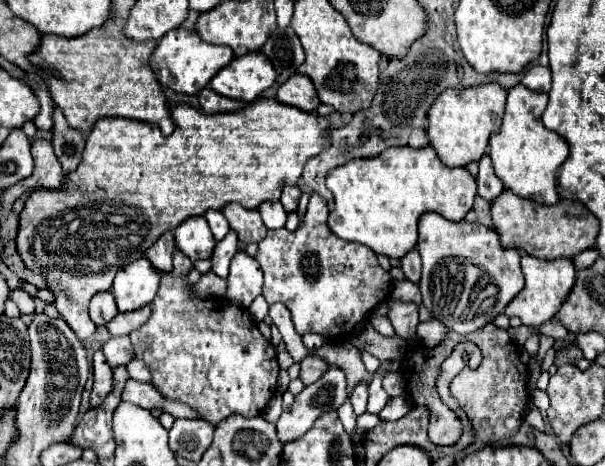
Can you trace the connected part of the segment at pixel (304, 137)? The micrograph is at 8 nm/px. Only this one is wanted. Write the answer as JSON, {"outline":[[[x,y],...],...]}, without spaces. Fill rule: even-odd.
{"outline":[[[257,98],[257,100],[253,100],[253,104],[247,104],[243,110],[237,110],[237,112],[205,114],[201,110],[195,110],[189,104],[175,104],[175,106],[169,108],[169,112],[171,112],[171,118],[175,122],[175,130],[167,138],[159,132],[159,128],[155,128],[151,124],[145,124],[145,122],[137,122],[137,120],[129,120],[129,118],[101,118],[101,120],[97,120],[93,124],[93,128],[87,132],[85,148],[83,148],[83,154],[81,154],[81,164],[77,166],[77,170],[73,170],[73,172],[69,172],[65,176],[65,186],[55,188],[55,190],[35,188],[33,192],[29,192],[29,196],[25,200],[25,206],[21,210],[19,232],[17,232],[17,252],[19,252],[21,260],[25,262],[25,266],[29,270],[41,272],[41,276],[45,276],[45,280],[49,284],[49,292],[53,292],[53,296],[55,296],[53,306],[57,308],[59,316],[69,324],[69,328],[77,334],[77,338],[81,342],[87,342],[87,338],[91,338],[95,334],[95,330],[97,330],[97,326],[93,324],[93,320],[89,316],[89,300],[93,298],[95,292],[111,288],[113,278],[115,278],[115,274],[117,274],[119,268],[123,268],[125,264],[129,264],[129,262],[133,262],[137,258],[143,258],[145,252],[147,252],[147,248],[165,230],[177,228],[189,216],[201,216],[207,208],[221,210],[229,202],[237,202],[237,204],[241,204],[245,208],[257,208],[263,200],[279,200],[281,186],[285,186],[285,184],[293,184],[295,186],[297,180],[299,180],[299,176],[301,176],[301,172],[303,172],[305,162],[311,156],[317,156],[325,148],[327,128],[329,128],[327,118],[317,116],[313,112],[305,112],[301,108],[295,108],[295,106],[281,104],[279,100],[273,100],[273,98]]]}

